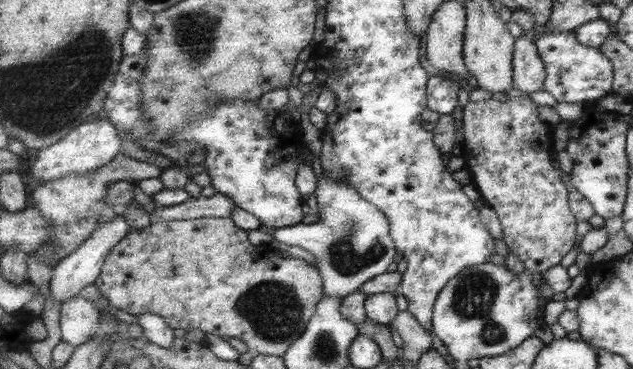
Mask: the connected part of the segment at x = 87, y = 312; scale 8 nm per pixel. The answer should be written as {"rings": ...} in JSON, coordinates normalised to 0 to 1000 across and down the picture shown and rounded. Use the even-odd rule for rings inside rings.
{"rings":[[[131,799],[106,813],[96,840],[100,924],[122,940],[141,927],[160,856],[155,827]]]}

